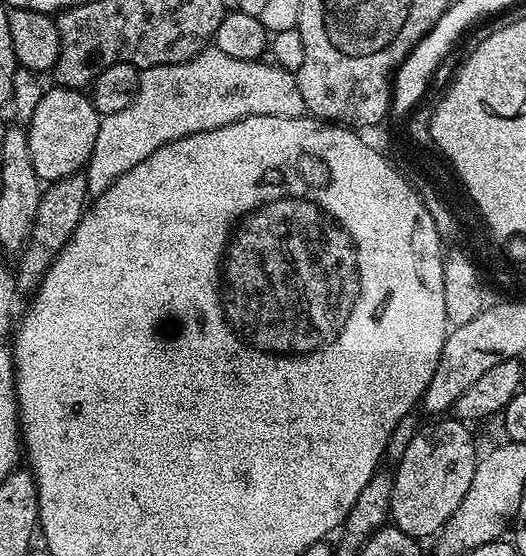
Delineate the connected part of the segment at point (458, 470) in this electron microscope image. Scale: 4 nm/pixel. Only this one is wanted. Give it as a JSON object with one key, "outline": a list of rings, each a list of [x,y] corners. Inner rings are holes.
{"outline":[[[457,419],[431,421],[434,421],[431,425],[423,424],[419,428],[403,457],[396,462],[398,470],[392,473],[394,486],[389,520],[394,527],[417,539],[433,538],[456,507],[460,507],[480,460],[480,453],[474,450],[474,437],[463,422]]]}

